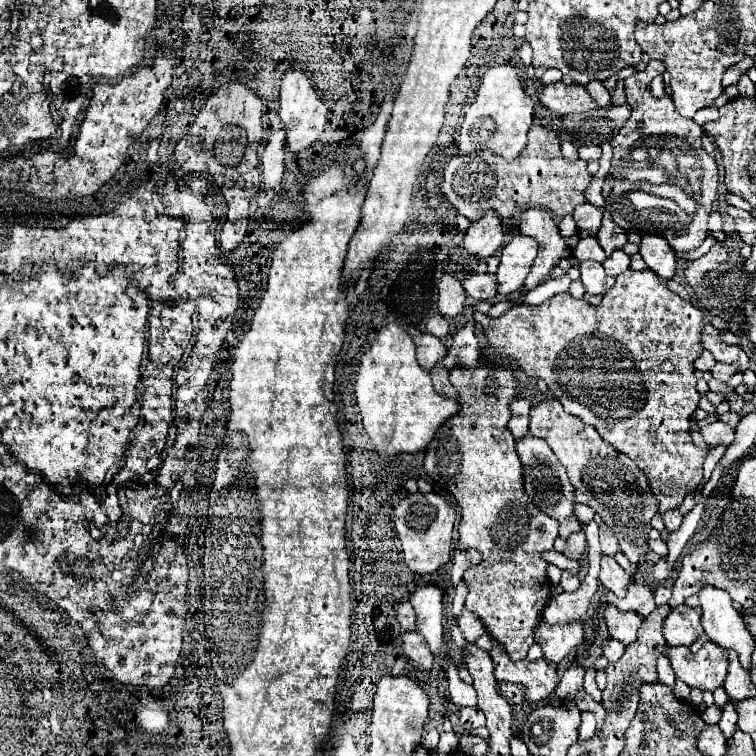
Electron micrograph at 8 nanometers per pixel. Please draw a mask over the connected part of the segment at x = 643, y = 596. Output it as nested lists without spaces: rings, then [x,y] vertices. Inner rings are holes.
[[[631,578],[629,592],[625,598],[617,598],[615,594],[607,596],[609,604],[615,604],[621,612],[637,612],[641,618],[647,618],[655,610],[653,588],[645,578]]]

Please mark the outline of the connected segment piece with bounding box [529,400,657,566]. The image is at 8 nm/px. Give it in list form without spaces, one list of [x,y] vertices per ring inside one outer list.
[[[545,400],[531,408],[529,434],[543,438],[557,460],[567,468],[569,482],[575,486],[575,502],[591,506],[609,528],[613,528],[623,554],[639,566],[639,556],[649,552],[649,522],[657,512],[657,500],[649,492],[645,474],[625,454],[605,444],[593,426],[569,416],[559,400]]]

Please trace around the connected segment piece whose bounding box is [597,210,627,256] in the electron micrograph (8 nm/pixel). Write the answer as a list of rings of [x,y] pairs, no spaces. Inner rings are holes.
[[[603,212],[603,224],[597,232],[597,240],[601,244],[601,248],[605,250],[605,254],[609,256],[613,250],[623,248],[627,244],[627,232],[623,228],[619,228],[613,218],[609,216],[609,212]]]

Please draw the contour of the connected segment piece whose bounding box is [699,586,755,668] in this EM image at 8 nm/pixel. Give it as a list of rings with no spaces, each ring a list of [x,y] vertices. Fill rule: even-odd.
[[[705,586],[699,592],[703,616],[701,624],[705,634],[725,650],[737,650],[741,664],[749,668],[751,652],[755,648],[755,640],[745,628],[743,616],[733,608],[733,600],[727,592],[719,588]]]

